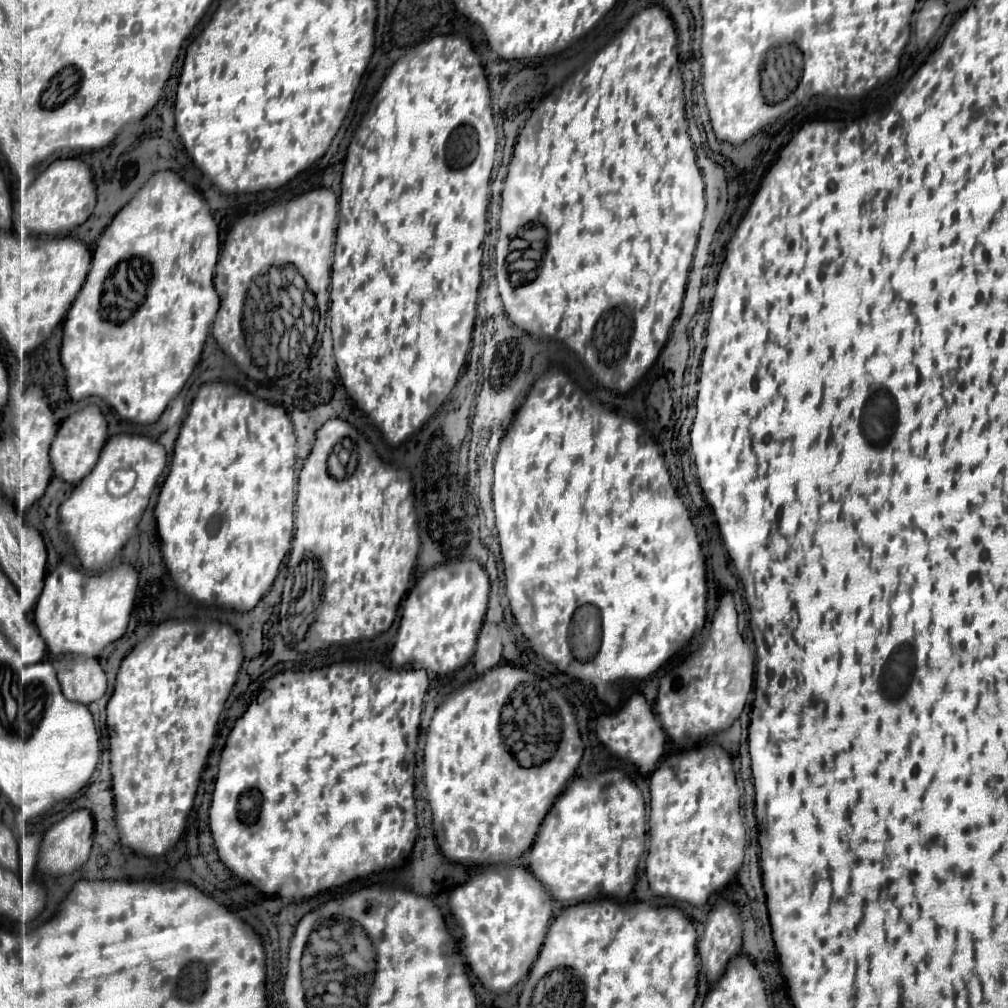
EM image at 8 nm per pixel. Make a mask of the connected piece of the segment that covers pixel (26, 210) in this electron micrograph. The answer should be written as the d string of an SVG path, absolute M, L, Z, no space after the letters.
M80 159L54 161L26 191L26 201L14 203L14 231L30 235L64 235L82 225L94 211L96 189L86 163Z

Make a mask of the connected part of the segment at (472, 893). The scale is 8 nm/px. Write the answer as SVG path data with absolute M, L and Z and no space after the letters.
M494 867L478 873L450 895L450 911L460 927L460 953L465 964L492 993L508 993L536 961L552 919L550 893L524 867Z

